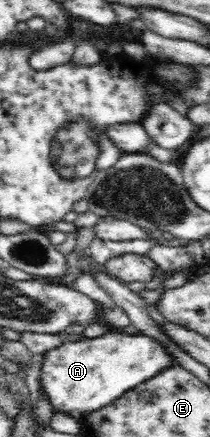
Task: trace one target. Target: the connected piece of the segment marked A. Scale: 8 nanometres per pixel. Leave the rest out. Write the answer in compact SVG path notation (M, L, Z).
M110 331L96 338L63 342L61 346L47 350L38 358L42 361L41 389L45 389L49 396L51 410L65 411L77 420L113 404L128 390L141 386L149 378L177 364L163 343L141 332L130 335Z

